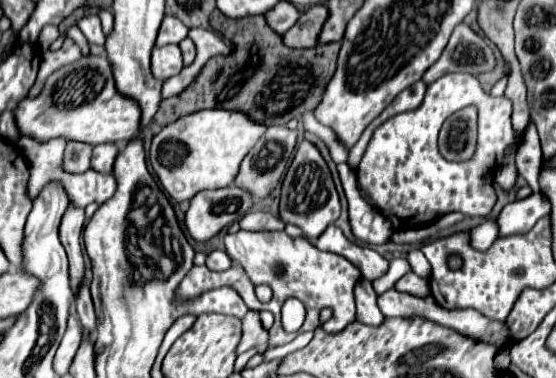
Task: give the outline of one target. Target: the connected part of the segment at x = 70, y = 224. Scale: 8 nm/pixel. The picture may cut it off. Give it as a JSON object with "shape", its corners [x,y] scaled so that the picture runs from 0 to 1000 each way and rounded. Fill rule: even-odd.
{"shape":[[[121,542],[121,558],[113,563],[110,595],[106,595],[106,632],[121,664],[124,680],[124,728],[128,728],[128,759],[138,770],[146,738],[149,738],[149,675],[146,675],[146,611],[149,611],[149,553],[131,553],[131,542]]]}

